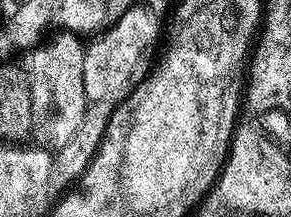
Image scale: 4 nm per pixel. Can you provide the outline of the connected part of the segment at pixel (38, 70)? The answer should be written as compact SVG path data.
M66 30L54 33L51 41L48 39L42 46L30 51L31 72L29 68L29 102L31 103L31 131L30 139L38 147L48 150L58 150L69 142L77 126L81 126L81 118L85 118L85 110L89 103L87 96L83 93L83 53L84 43L78 35Z

